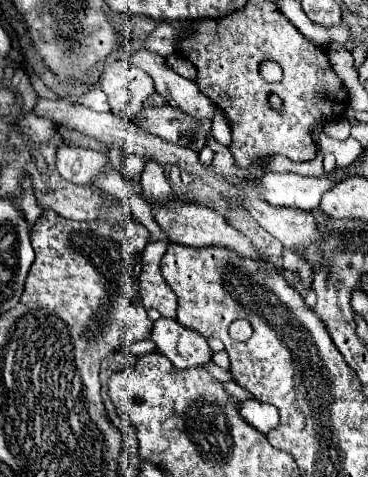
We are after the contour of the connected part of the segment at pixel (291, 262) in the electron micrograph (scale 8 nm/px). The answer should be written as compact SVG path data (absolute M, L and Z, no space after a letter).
M285 249L283 251L282 268L283 270L291 270L296 272L301 280L302 285L310 289L313 279L313 270L309 264L299 258L293 251Z

